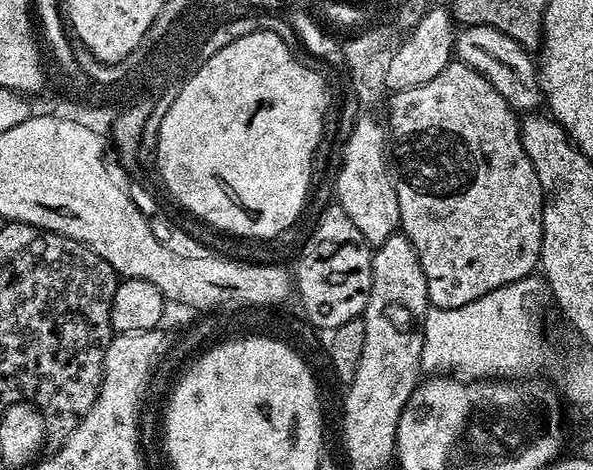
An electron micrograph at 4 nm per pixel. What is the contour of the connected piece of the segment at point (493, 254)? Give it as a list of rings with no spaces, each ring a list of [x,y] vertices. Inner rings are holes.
[[[451,61],[430,81],[416,88],[393,92],[389,98],[388,159],[392,164],[392,178],[400,205],[400,231],[408,237],[408,241],[412,241],[416,257],[420,257],[420,269],[424,269],[428,285],[429,306],[456,309],[485,295],[492,295],[504,285],[527,278],[533,272],[530,270],[539,266],[542,257],[542,186],[540,177],[536,177],[536,169],[532,169],[532,161],[528,161],[528,153],[524,153],[520,119],[514,108],[504,101],[504,97],[500,97],[500,93],[496,93],[496,89],[492,89],[490,82],[480,72],[457,61]]]

